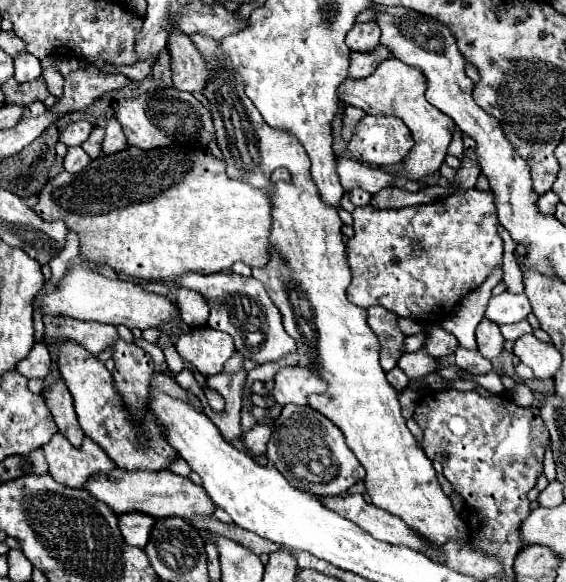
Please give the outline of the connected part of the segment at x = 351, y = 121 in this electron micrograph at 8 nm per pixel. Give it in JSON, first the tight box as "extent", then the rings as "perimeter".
{"extent":[342,107,366,141],"perimeter":[[[346,107],[346,111],[344,111],[344,131],[342,131],[342,137],[346,139],[346,141],[350,141],[350,137],[352,137],[352,133],[354,133],[354,127],[358,125],[358,121],[364,117],[366,113],[364,111],[360,111],[360,109],[356,109],[356,107]]]}

